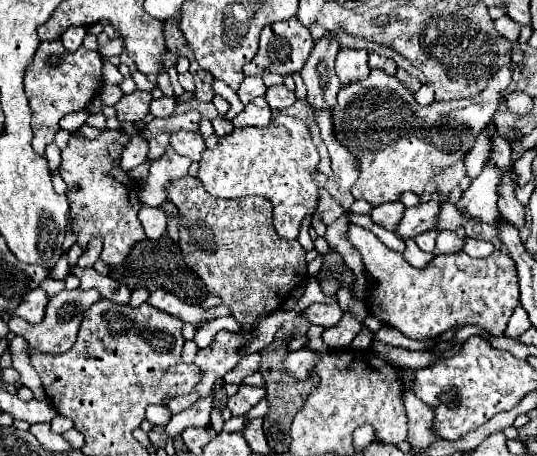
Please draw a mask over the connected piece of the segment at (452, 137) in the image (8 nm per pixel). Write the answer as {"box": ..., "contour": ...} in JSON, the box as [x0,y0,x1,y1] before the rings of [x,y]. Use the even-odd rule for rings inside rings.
{"box":[330,69,510,205],"contour":[[[372,69],[366,79],[342,85],[330,115],[338,143],[358,161],[360,175],[352,185],[354,199],[382,205],[386,201],[400,201],[400,195],[406,191],[422,195],[434,175],[446,171],[474,147],[482,129],[490,125],[500,93],[510,81],[510,69],[498,69],[480,95],[472,99],[434,101],[428,107],[418,105],[414,93],[398,77],[382,69]]]}

